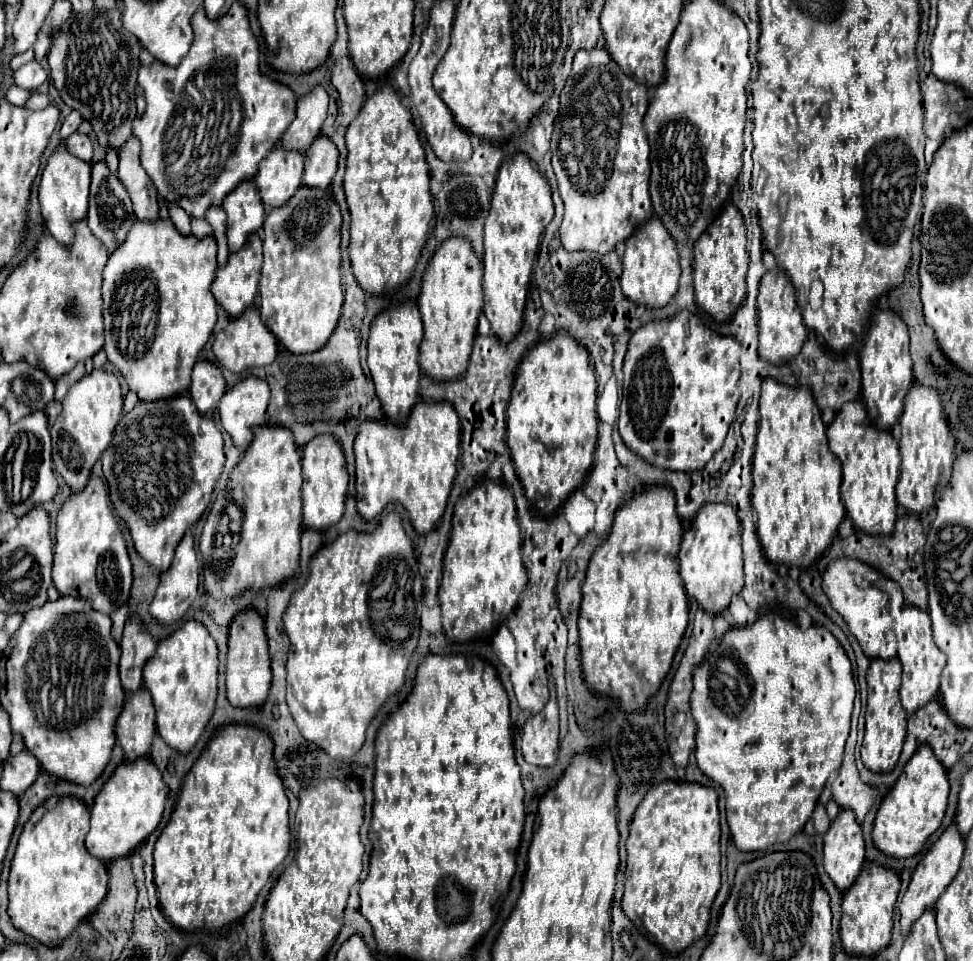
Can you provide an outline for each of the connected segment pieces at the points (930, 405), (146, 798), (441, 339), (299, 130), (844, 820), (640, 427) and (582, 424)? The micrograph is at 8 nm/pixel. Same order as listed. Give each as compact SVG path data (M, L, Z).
M913 382L911 390L905 396L903 414L899 418L901 426L901 438L899 438L899 450L901 450L901 476L897 484L897 502L905 506L909 512L923 512L933 506L933 492L937 484L947 484L951 478L951 464L955 460L955 438L949 432L941 396L937 388L921 386Z
M141 758L133 762L121 762L109 776L109 780L103 784L101 792L95 796L91 808L91 830L85 838L87 852L105 862L117 856L131 854L135 846L143 842L159 826L165 800L167 786L153 760Z
M449 236L447 240L443 240L427 264L427 270L421 282L421 292L417 298L417 306L425 328L419 364L423 372L429 374L431 378L451 380L453 376L461 376L461 372L465 372L465 364L469 364L469 354L471 354L471 342L477 332L477 316L483 310L481 284L483 284L483 264L473 252L473 246L469 244L469 240L465 240L463 236Z
M315 86L309 94L297 100L297 116L281 136L283 148L301 152L309 148L327 118L327 102L329 94L323 86Z
M841 808L823 840L825 872L839 890L847 890L865 862L861 826L849 808Z
M681 310L681 312L677 312L669 318L649 320L645 324L641 324L641 328L637 328L633 332L631 340L629 340L629 350L627 350L625 362L623 362L625 382L623 382L623 400L621 400L621 414L619 414L619 434L621 434L623 442L657 468L679 470L679 472L697 472L697 470L701 470L713 458L713 454L723 446L727 430L729 430L729 426L735 418L735 406L739 402L739 388L737 386L739 386L739 374L741 374L739 372L739 354L741 354L741 344L737 340L733 340L733 336L721 336L721 334L713 332L691 310Z
M567 332L557 334L555 338L543 338L535 344L523 358L511 400L507 406L507 446L515 472L525 488L525 496L533 508L541 514L553 514L567 496L581 486L583 476L593 464L593 450L597 442L597 378L589 362L589 352Z

